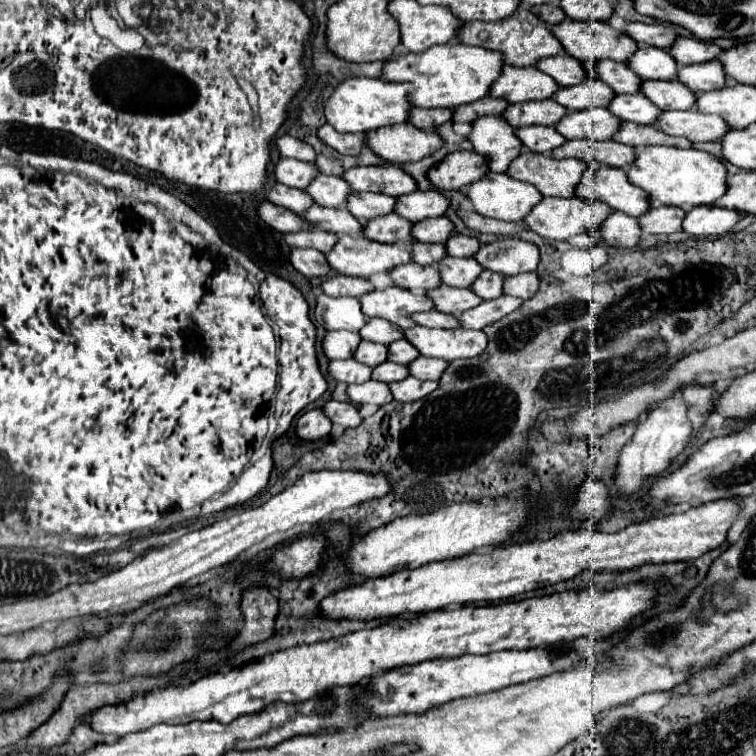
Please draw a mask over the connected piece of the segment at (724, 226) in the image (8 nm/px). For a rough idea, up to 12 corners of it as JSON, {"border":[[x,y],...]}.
{"border":[[706,205],[686,213],[688,235],[724,235],[740,221],[736,211]]}

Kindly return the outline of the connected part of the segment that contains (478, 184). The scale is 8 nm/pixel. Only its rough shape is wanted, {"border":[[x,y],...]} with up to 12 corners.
{"border":[[488,173],[466,187],[480,215],[524,221],[536,187]]}

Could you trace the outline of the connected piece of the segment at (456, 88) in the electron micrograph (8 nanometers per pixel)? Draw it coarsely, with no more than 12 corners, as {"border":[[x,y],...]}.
{"border":[[464,43],[392,57],[384,79],[414,85],[416,107],[490,93],[502,55]]}

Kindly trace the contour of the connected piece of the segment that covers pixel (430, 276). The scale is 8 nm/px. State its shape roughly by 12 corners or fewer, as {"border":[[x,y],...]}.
{"border":[[418,263],[390,271],[394,285],[414,293],[442,285],[438,267]]}

